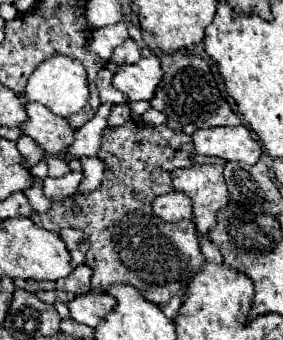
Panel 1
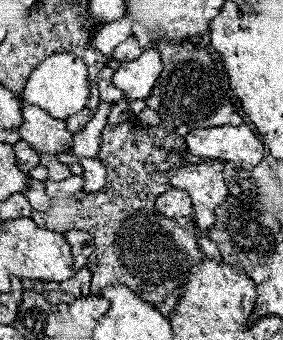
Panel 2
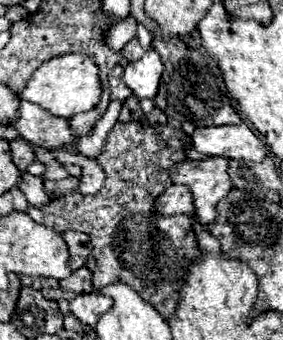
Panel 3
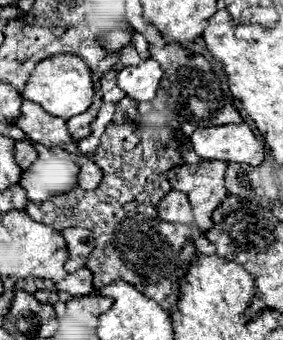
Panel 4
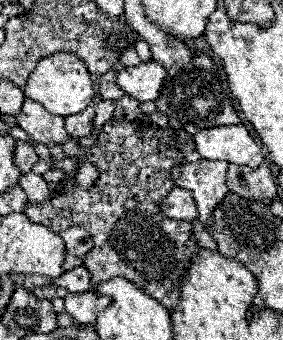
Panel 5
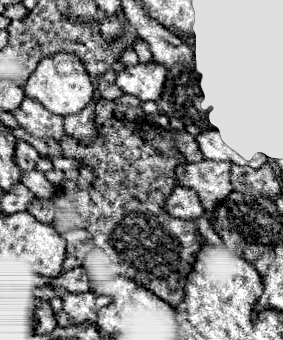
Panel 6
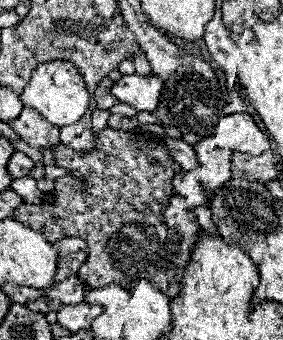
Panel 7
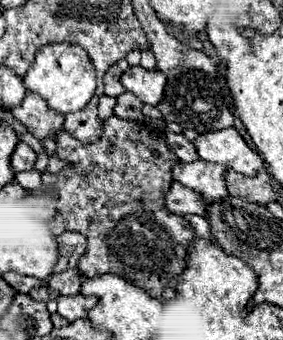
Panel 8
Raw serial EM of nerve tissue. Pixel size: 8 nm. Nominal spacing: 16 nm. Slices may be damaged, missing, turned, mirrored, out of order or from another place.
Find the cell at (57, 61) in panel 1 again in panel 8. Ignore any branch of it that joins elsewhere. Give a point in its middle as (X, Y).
(63, 74)

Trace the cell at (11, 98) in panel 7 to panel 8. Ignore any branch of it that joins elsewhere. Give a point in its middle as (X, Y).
(9, 89)

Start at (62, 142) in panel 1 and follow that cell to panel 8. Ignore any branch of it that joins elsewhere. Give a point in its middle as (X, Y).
(35, 114)

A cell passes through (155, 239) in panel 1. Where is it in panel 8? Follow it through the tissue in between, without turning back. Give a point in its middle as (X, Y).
(114, 193)

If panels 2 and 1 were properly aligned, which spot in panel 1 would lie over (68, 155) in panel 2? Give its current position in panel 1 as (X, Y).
(68, 152)

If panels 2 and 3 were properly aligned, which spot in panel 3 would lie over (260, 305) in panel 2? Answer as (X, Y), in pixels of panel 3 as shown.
(260, 302)

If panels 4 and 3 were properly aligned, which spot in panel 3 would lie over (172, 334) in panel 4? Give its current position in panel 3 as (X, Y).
(170, 338)

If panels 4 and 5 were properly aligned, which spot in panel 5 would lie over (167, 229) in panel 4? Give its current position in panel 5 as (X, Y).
(169, 226)

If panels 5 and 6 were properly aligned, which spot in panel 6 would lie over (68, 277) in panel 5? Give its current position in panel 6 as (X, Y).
(68, 278)

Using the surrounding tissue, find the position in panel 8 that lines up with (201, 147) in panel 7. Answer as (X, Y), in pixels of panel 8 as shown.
(200, 142)

